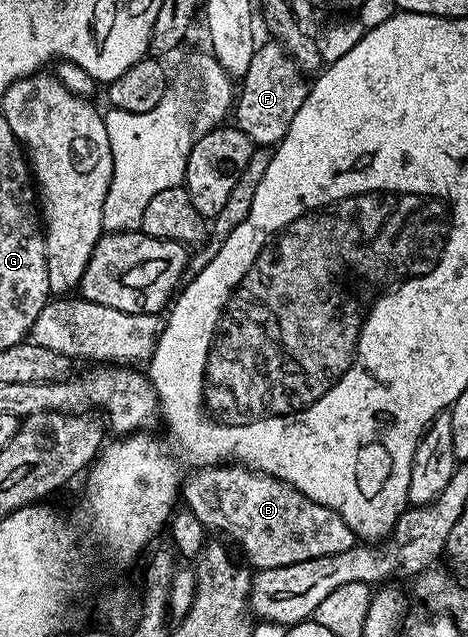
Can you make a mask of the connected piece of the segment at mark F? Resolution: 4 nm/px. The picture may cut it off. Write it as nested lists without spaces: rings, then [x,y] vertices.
[[[278,42],[260,43],[253,54],[253,62],[249,62],[249,70],[241,77],[243,89],[238,89],[237,99],[233,104],[233,124],[250,138],[251,143],[258,145],[278,145],[280,140],[287,138],[287,131],[297,118],[297,110],[303,108],[303,103],[309,91],[308,85],[303,85],[304,73],[295,65],[295,59],[284,50]]]

